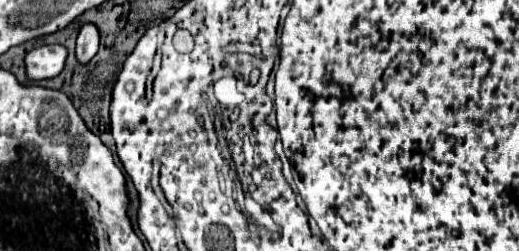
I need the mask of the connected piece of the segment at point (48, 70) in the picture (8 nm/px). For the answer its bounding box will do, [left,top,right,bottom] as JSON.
[25,45,67,81]

